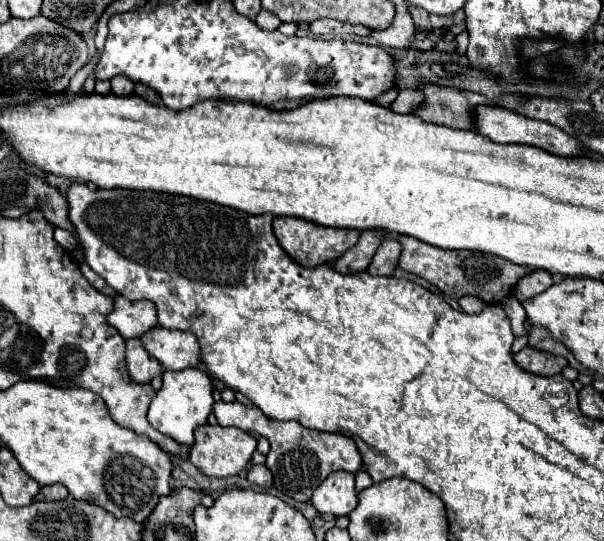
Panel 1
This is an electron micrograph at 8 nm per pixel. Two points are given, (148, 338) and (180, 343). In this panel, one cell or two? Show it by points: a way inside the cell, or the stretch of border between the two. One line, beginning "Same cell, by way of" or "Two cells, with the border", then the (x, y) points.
Same cell, by way of (157, 336)

